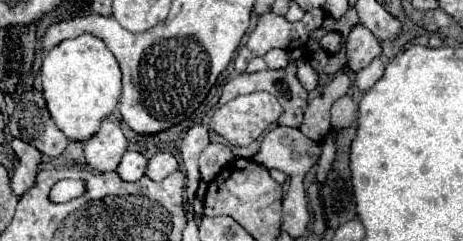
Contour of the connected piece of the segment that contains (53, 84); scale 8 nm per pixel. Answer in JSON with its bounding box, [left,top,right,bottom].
[41,34,121,142]

